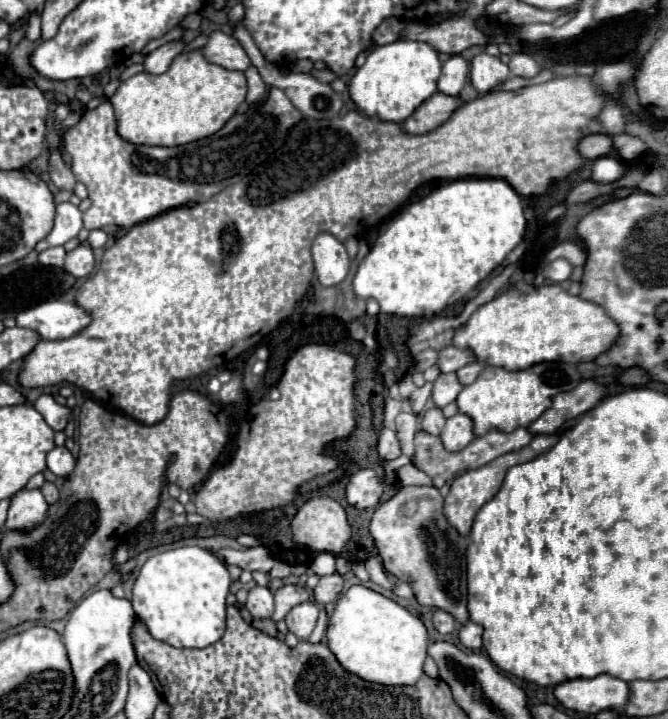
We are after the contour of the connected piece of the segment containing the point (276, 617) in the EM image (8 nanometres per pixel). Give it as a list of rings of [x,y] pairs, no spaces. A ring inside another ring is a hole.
[[[286,583],[284,587],[280,587],[276,593],[274,593],[274,601],[276,601],[276,611],[272,615],[272,621],[282,621],[288,611],[304,601],[308,601],[310,595],[304,587],[298,587],[294,583]]]

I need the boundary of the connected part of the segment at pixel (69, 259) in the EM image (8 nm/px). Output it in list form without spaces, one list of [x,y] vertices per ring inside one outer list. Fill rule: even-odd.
[[[80,243],[74,251],[70,251],[66,255],[64,269],[80,279],[80,277],[88,277],[92,273],[94,265],[96,265],[96,259],[94,259],[92,247],[88,243]]]

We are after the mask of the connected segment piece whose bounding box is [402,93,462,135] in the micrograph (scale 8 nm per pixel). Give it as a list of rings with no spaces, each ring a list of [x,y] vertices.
[[[434,93],[430,99],[426,99],[404,123],[402,129],[412,133],[412,135],[422,135],[422,133],[430,133],[436,127],[444,125],[450,115],[462,105],[460,97],[450,97],[444,93]]]

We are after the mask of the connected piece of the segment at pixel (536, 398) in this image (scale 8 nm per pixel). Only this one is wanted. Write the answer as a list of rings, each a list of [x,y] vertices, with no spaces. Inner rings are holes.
[[[538,363],[522,371],[508,371],[504,367],[486,365],[478,375],[478,381],[466,385],[460,391],[456,399],[458,413],[466,413],[474,421],[476,437],[486,435],[492,429],[510,433],[518,427],[528,427],[550,407],[554,395],[562,391],[572,391],[578,383],[578,371],[564,363]]]

